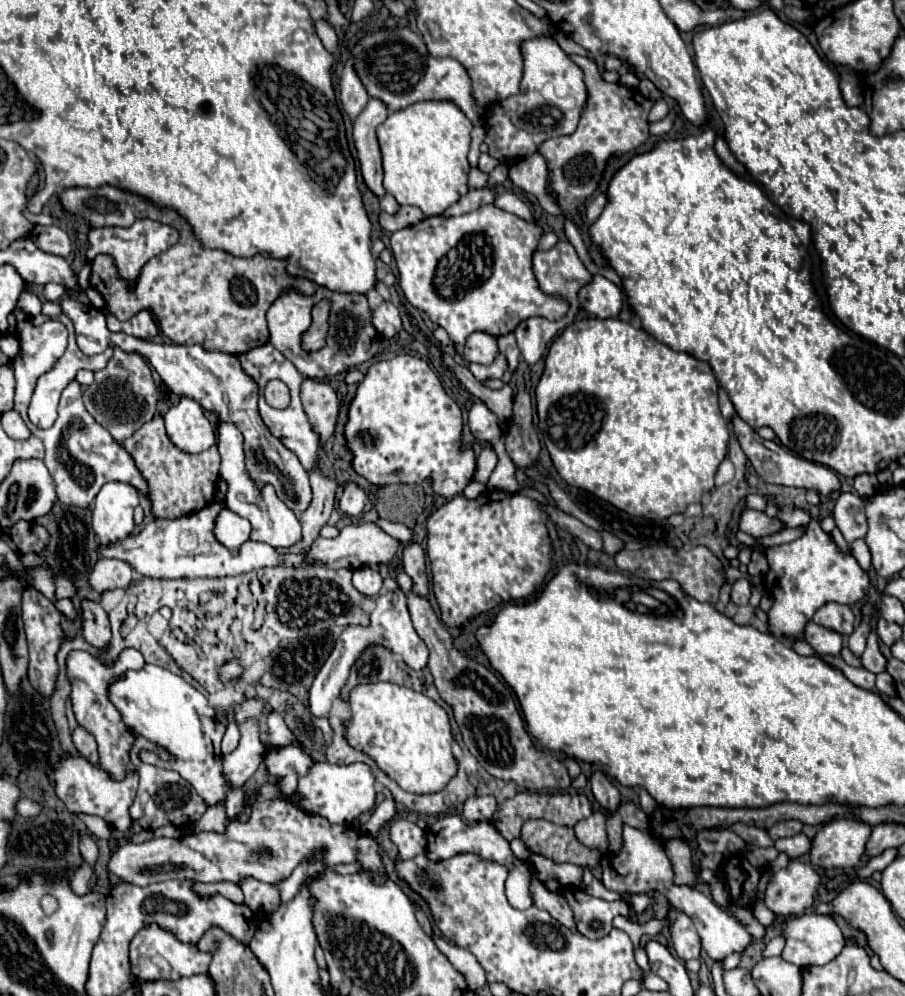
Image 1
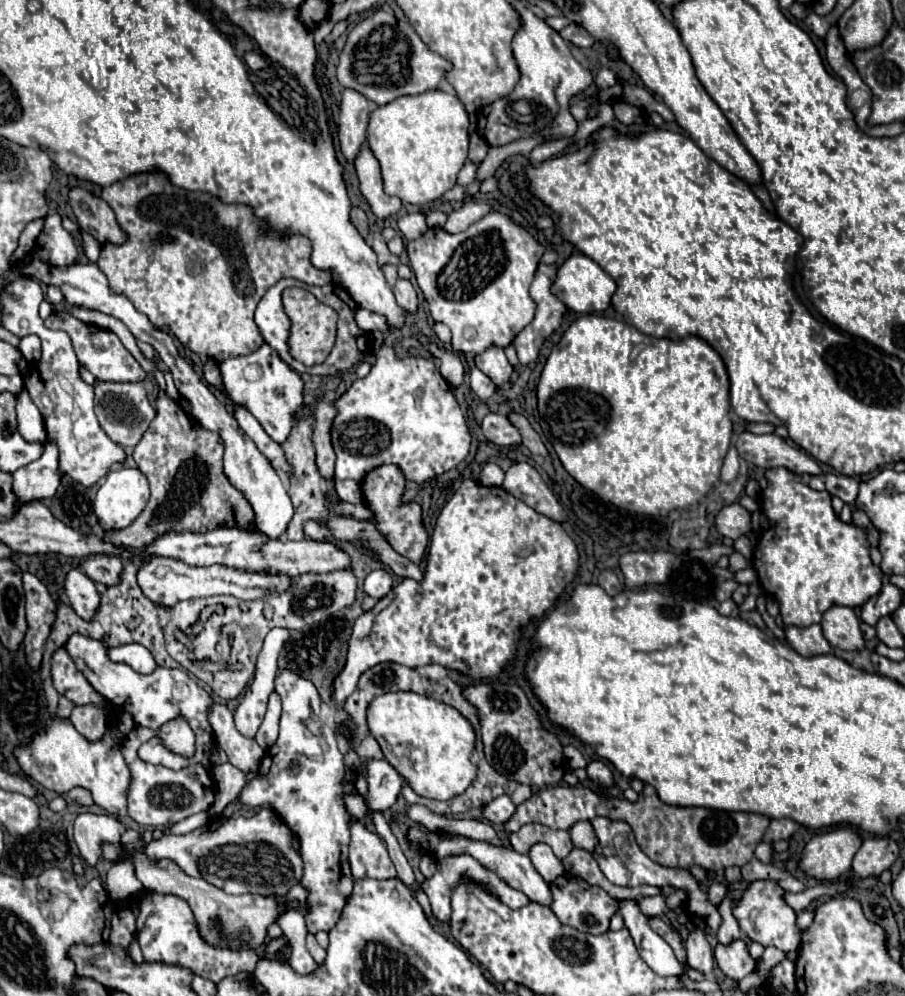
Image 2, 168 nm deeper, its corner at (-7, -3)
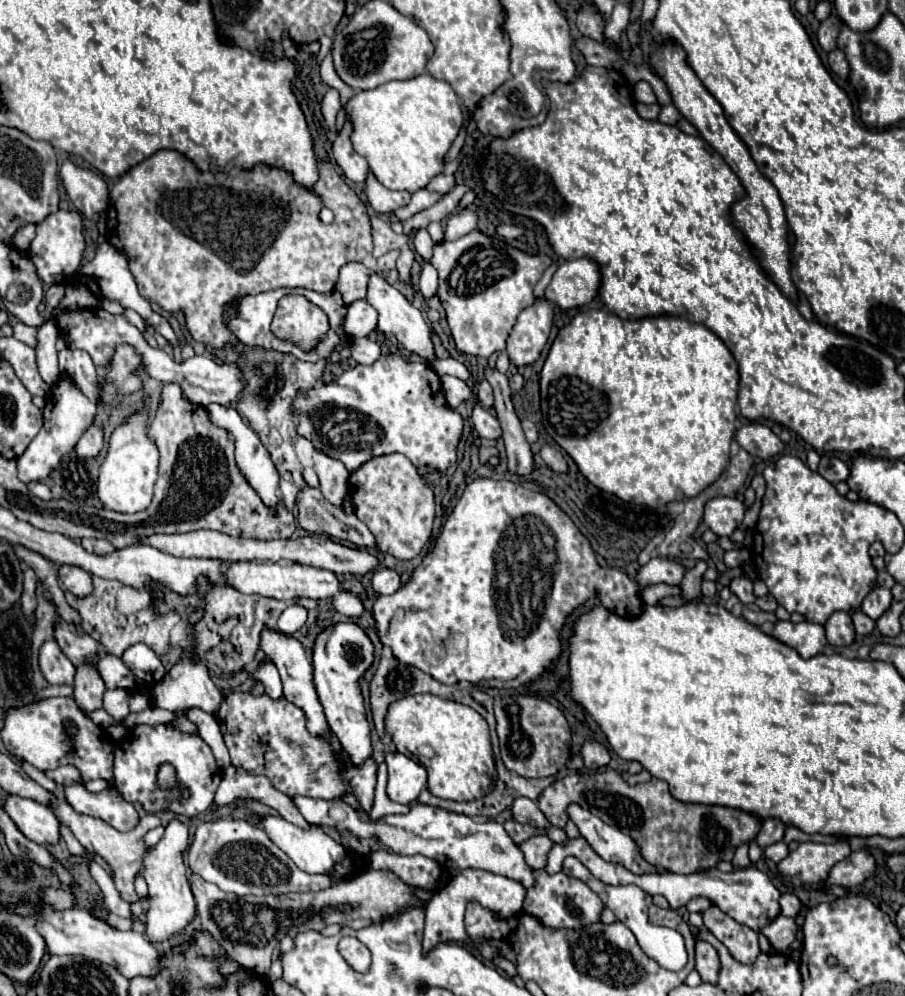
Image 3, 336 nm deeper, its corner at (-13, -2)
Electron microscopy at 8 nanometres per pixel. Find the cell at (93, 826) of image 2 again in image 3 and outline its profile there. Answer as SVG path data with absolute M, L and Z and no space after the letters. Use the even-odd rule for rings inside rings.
M71 783L65 785L63 789L65 799L73 809L91 817L99 817L109 825L113 825L117 831L129 831L139 823L135 805L125 801L113 785L109 785L99 793L87 791L83 783Z

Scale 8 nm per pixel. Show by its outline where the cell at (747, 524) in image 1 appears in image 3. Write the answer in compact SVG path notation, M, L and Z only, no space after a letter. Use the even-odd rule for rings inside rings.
M715 497L705 503L703 523L719 537L729 537L743 521L745 505L733 497Z

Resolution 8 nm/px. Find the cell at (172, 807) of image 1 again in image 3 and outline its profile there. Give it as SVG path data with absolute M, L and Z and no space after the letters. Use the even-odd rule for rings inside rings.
M171 723L137 725L129 729L115 747L113 785L117 785L117 791L125 797L125 801L131 803L139 801L149 813L169 809L175 815L195 817L211 807L219 783L221 783L221 769L215 763L211 747L197 733L183 733ZM161 761L169 761L177 769L177 777L181 777L181 785L189 789L187 799L177 797L177 793L161 793L161 789L153 785L153 769L157 769Z

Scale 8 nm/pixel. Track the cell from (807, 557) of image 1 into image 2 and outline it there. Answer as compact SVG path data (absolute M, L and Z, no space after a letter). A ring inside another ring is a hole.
M783 468L767 470L765 476L769 486L761 496L761 510L767 518L771 518L773 528L763 532L753 554L753 566L765 590L771 592L773 598L779 602L783 624L811 626L815 622L821 622L823 612L827 612L831 606L863 606L871 596L881 590L883 580L883 572L869 558L869 542L865 532L853 524L843 524L839 520L839 516L831 508L829 492L811 490L807 484L799 482L795 474Z

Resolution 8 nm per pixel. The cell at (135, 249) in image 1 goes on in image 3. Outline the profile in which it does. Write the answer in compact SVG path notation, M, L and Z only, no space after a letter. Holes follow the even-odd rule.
M69 159L63 161L59 175L73 205L85 217L97 221L101 209L107 209L107 201L109 201L107 183L101 179L101 175L91 169L81 169L73 165Z

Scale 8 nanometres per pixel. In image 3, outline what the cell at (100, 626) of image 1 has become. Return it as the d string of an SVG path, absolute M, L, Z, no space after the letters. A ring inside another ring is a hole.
M61 565L59 571L57 571L63 587L67 591L71 591L73 595L79 595L79 597L85 597L85 593L89 593L89 589L93 589L93 583L91 583L91 575L85 573L81 567L75 567L75 565Z

